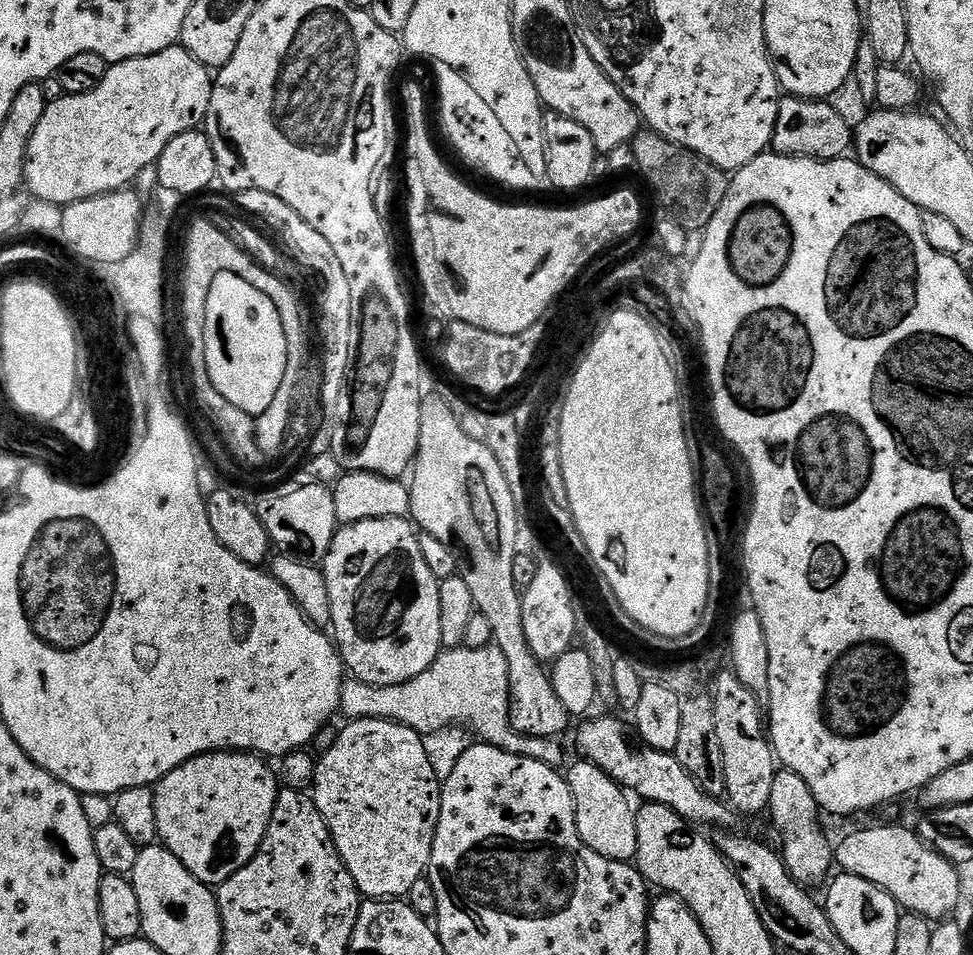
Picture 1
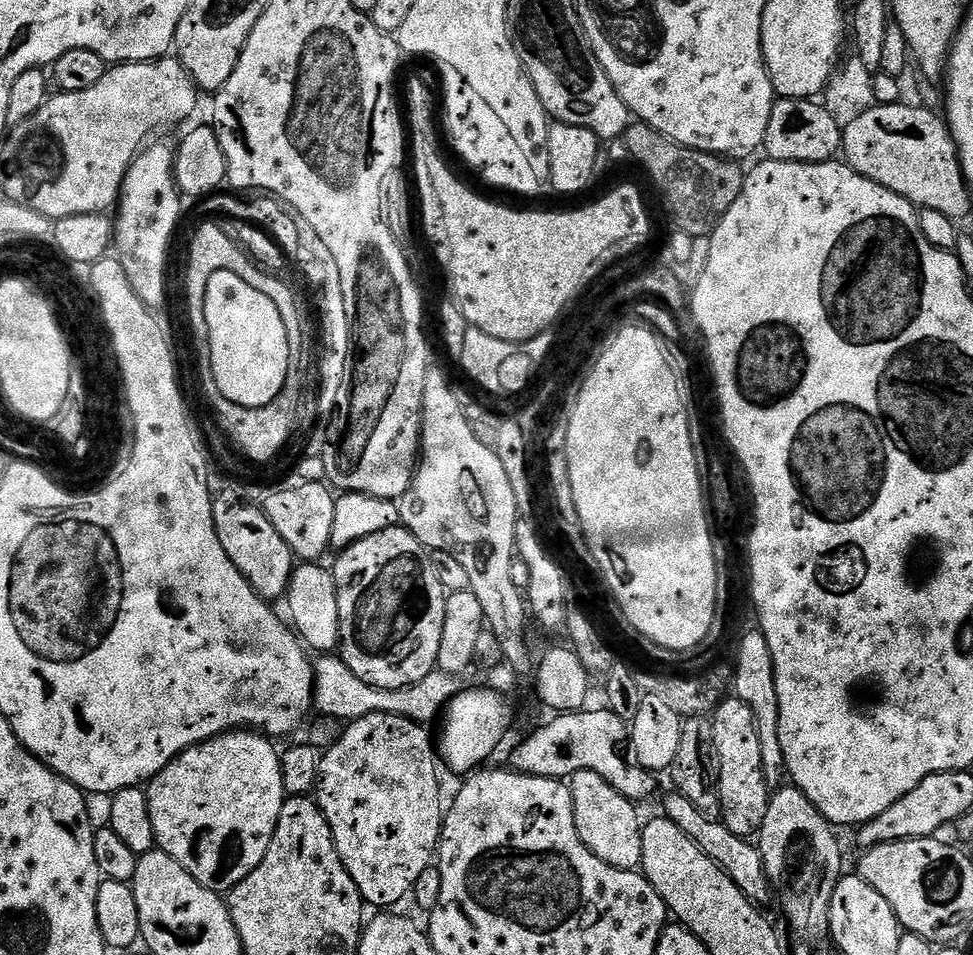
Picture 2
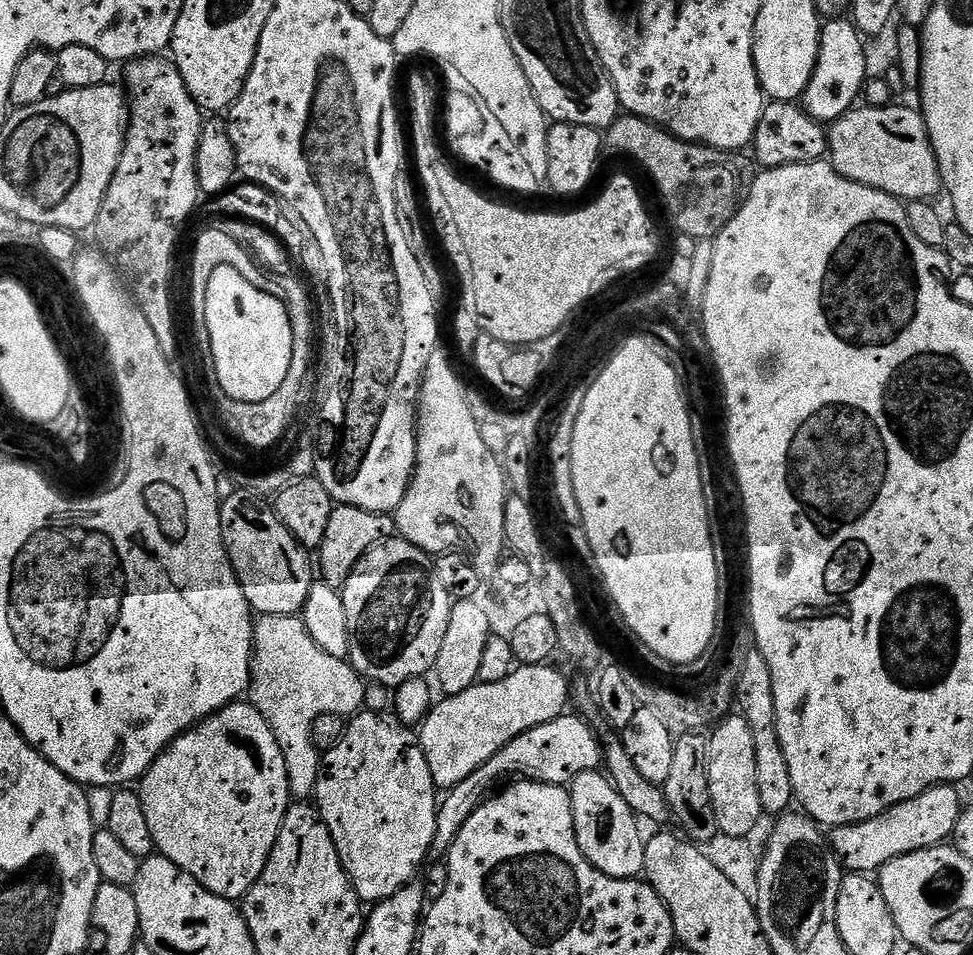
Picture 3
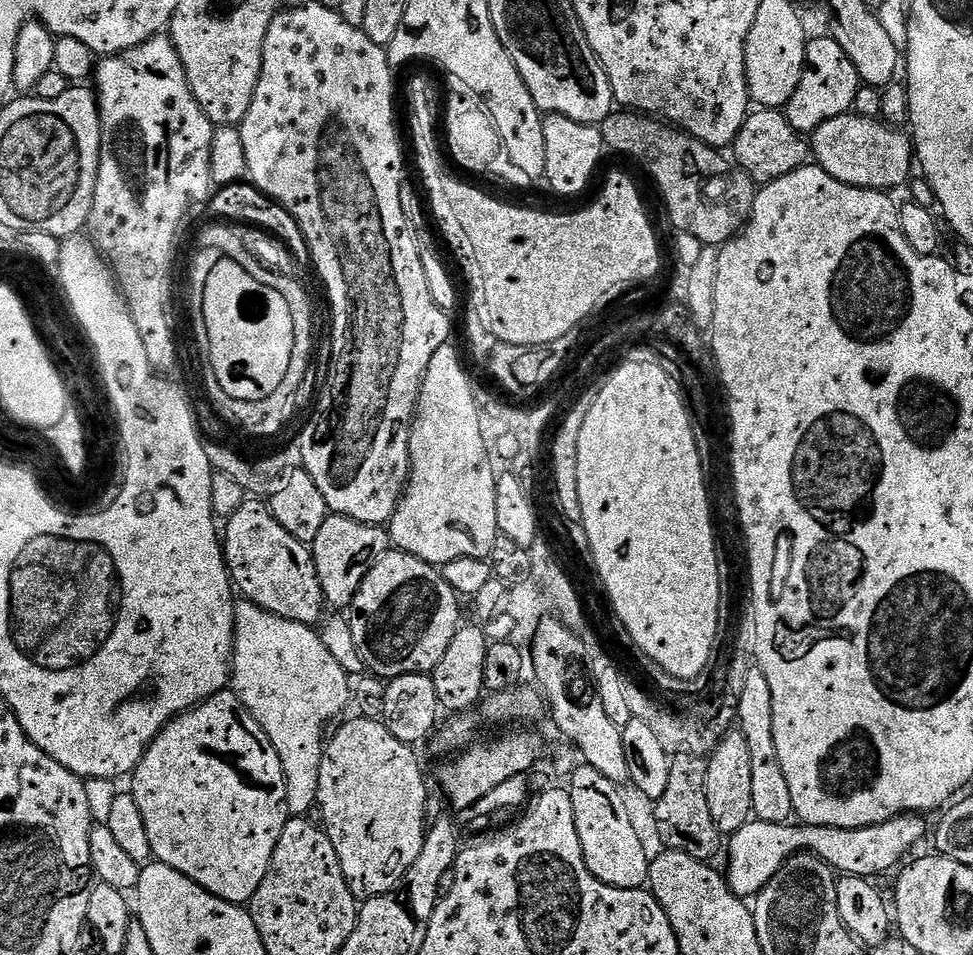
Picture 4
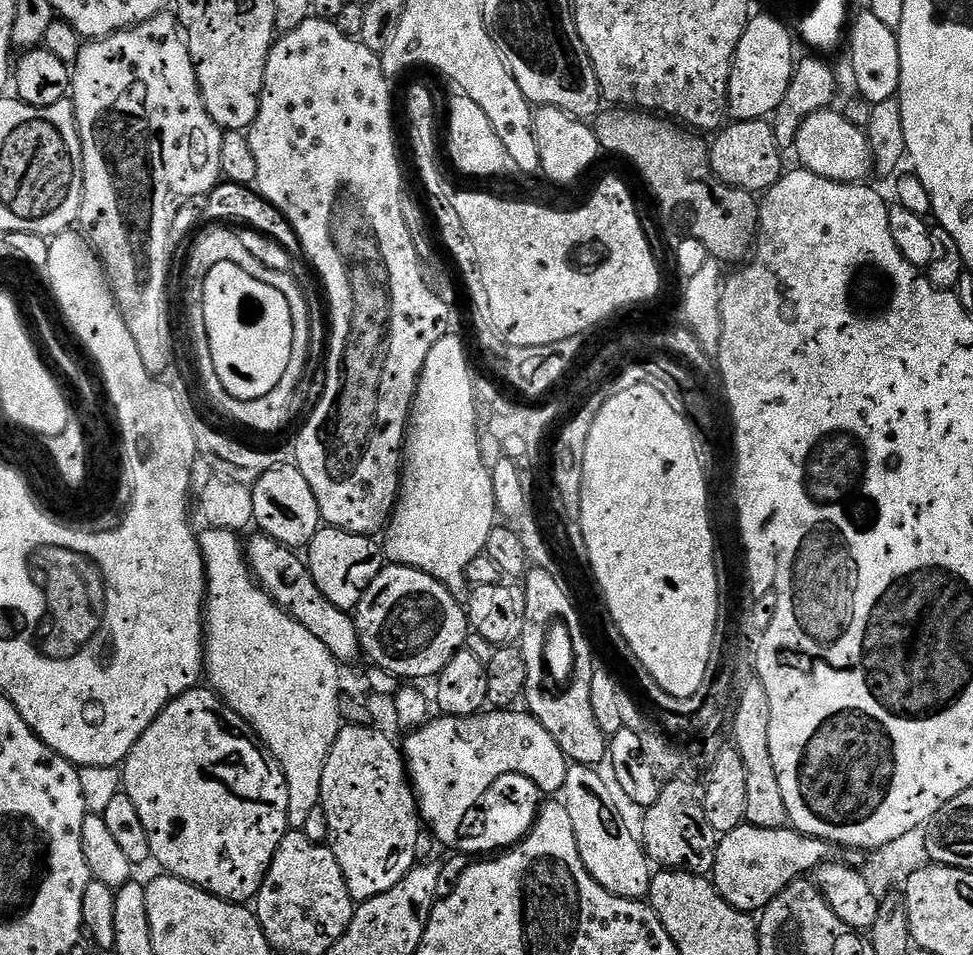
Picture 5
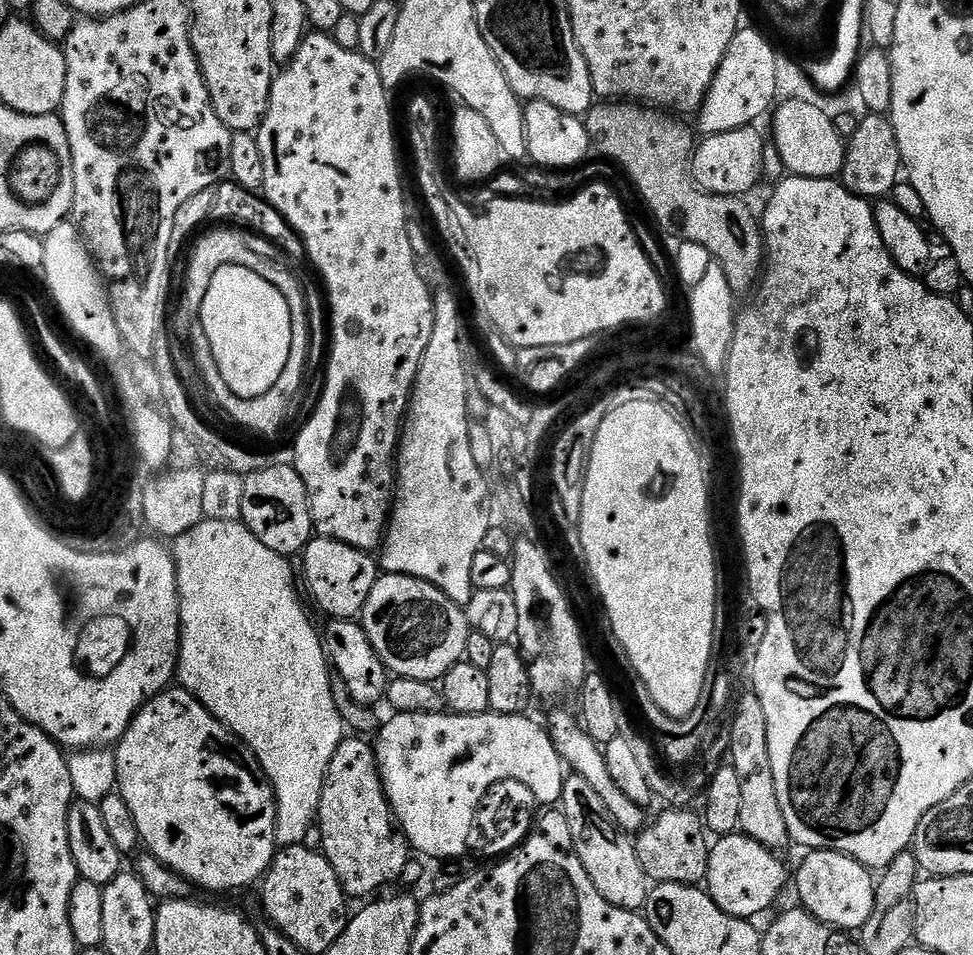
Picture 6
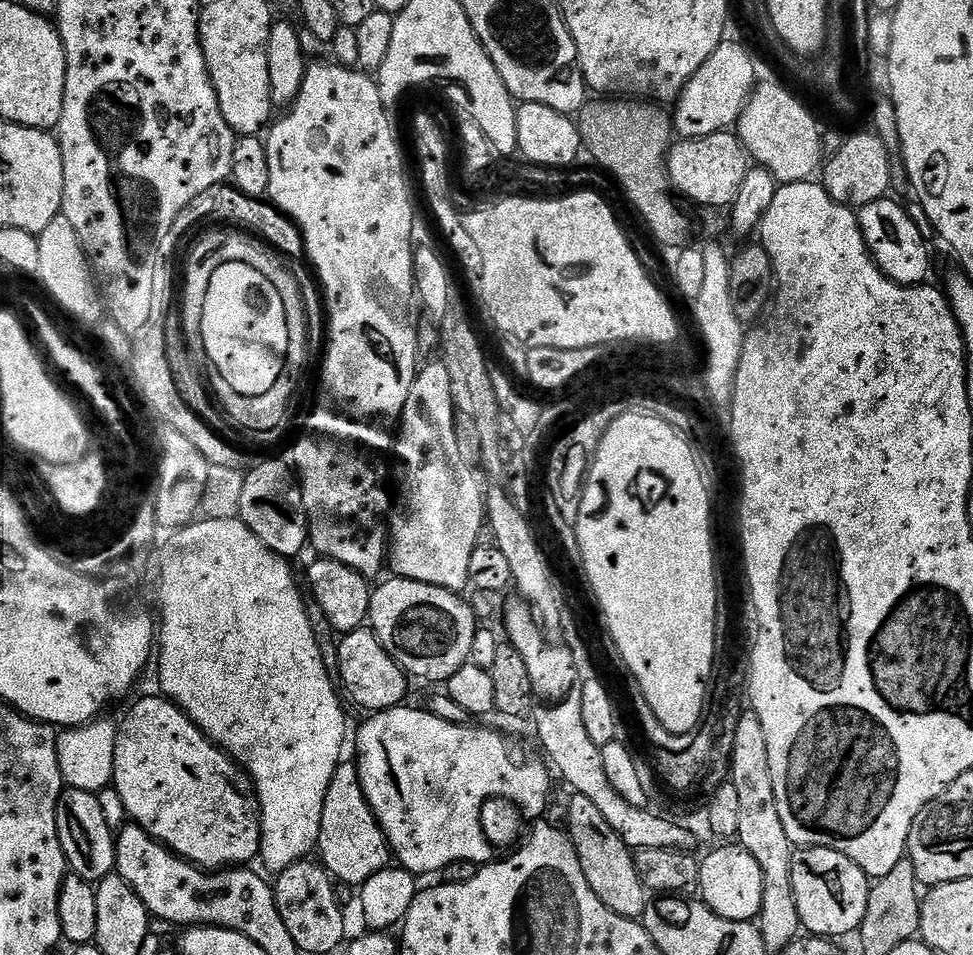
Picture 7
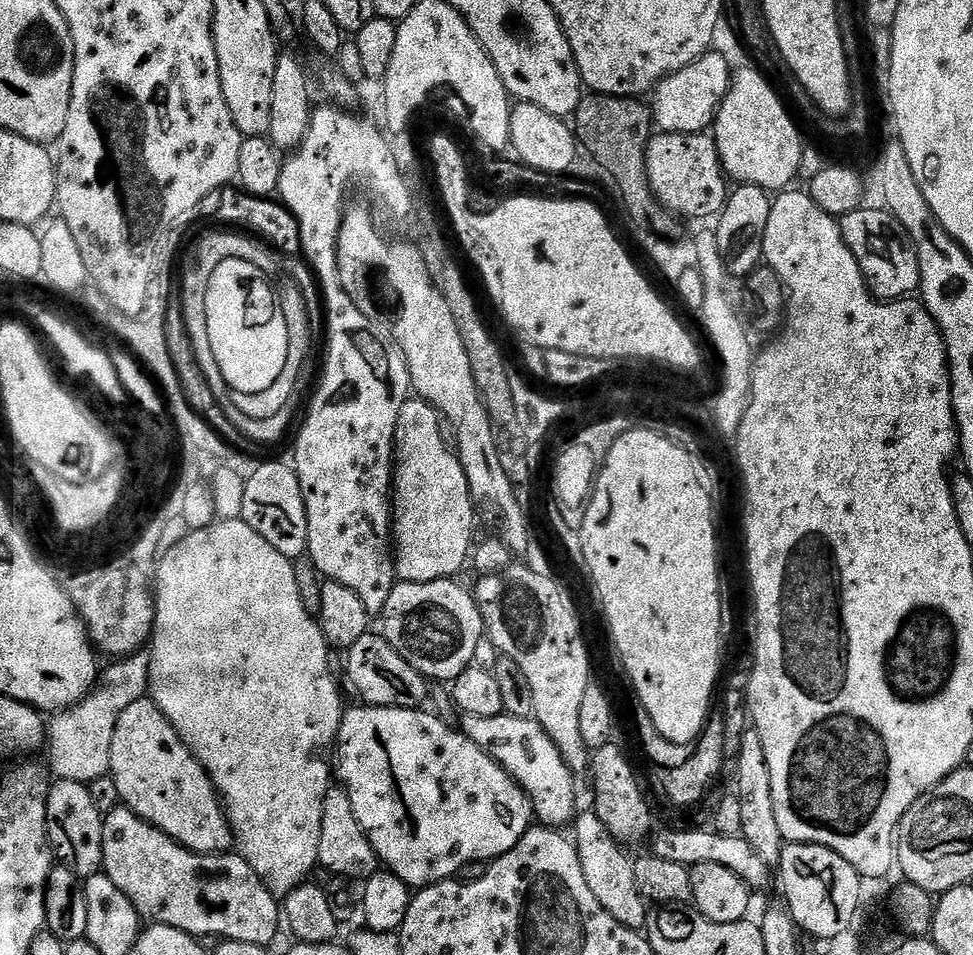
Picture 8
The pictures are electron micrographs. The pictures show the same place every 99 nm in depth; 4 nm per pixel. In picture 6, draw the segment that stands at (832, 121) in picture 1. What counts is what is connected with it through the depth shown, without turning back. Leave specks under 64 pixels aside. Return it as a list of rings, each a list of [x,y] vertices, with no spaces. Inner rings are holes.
[[[749,126],[730,130],[722,134],[704,136],[695,145],[690,171],[692,183],[697,184],[703,192],[715,196],[747,197],[748,191],[762,180],[763,148],[766,140],[760,137],[759,127]]]

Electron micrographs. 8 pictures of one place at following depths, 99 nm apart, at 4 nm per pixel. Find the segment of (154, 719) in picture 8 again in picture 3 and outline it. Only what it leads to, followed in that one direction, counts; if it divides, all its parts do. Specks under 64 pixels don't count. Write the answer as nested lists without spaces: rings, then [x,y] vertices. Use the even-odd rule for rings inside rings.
[[[251,702],[227,704],[222,710],[215,712],[213,716],[207,716],[202,722],[193,724],[190,730],[186,730],[174,742],[170,742],[163,754],[152,763],[150,770],[140,777],[138,793],[155,844],[155,851],[170,862],[174,862],[174,866],[186,870],[186,874],[193,876],[206,890],[233,902],[243,901],[245,894],[258,882],[258,878],[274,850],[274,842],[278,842],[282,822],[290,807],[286,758],[282,758],[282,750],[274,738],[274,730],[269,726],[267,718]]]

